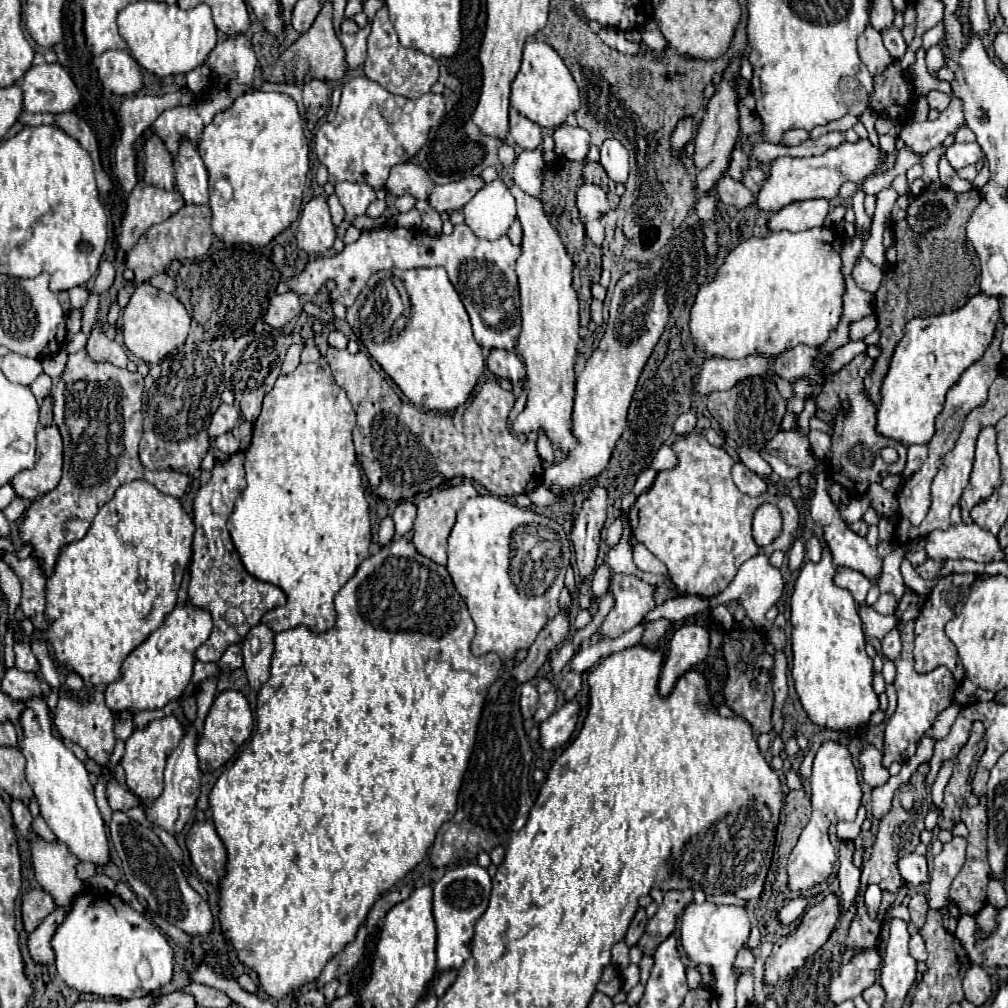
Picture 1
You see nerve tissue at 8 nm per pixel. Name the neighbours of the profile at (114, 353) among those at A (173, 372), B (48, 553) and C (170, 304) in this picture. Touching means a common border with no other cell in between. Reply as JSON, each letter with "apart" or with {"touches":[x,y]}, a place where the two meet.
{"A":"apart","B":{"touches":[103,361]},"C":{"touches":[127,350]}}

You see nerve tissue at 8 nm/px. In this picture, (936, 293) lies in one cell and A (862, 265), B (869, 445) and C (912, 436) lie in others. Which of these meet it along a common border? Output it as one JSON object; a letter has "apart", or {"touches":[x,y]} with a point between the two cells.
{"A":{"touches":[880,281]},"B":{"touches":[863,385]},"C":{"touches":[903,334]}}

